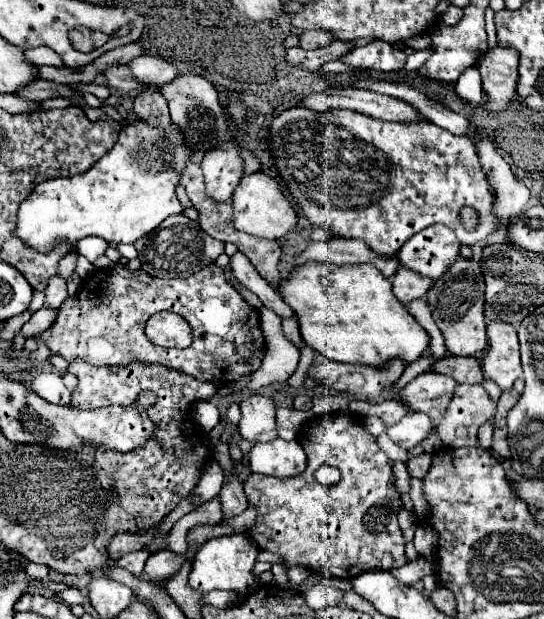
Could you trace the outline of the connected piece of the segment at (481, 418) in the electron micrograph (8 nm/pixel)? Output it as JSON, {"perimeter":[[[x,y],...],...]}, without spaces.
{"perimeter":[[[458,385],[452,403],[440,423],[440,439],[444,447],[478,445],[478,427],[496,415],[496,403],[482,385]]]}

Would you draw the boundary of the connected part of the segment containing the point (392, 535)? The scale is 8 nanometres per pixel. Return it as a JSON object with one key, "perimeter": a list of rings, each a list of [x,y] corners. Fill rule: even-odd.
{"perimeter":[[[334,411],[318,415],[302,425],[296,441],[308,455],[308,469],[302,475],[292,479],[274,479],[252,473],[244,483],[248,503],[256,507],[256,521],[248,529],[248,535],[252,537],[252,541],[256,541],[258,549],[284,555],[288,567],[304,565],[310,571],[332,575],[344,581],[354,579],[364,571],[374,571],[374,569],[390,571],[392,567],[404,565],[406,561],[404,537],[398,527],[398,513],[404,507],[404,503],[400,499],[400,491],[394,485],[394,473],[392,473],[394,463],[378,447],[376,437],[372,437],[366,431],[362,415],[350,411],[346,413]],[[322,465],[334,465],[342,471],[342,479],[338,485],[324,487],[322,483],[318,483],[314,473]]]}

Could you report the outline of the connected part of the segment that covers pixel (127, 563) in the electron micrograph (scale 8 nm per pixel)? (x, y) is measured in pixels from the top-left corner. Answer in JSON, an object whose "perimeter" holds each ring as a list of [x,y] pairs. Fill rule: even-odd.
{"perimeter":[[[140,549],[140,551],[132,551],[124,557],[120,557],[116,561],[116,565],[120,565],[122,569],[128,569],[130,573],[136,573],[136,577],[140,577],[144,573],[144,563],[148,557],[150,557],[148,549]]]}

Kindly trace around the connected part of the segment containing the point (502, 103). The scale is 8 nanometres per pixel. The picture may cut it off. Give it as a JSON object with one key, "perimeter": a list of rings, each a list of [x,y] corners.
{"perimeter":[[[496,47],[488,51],[478,69],[482,73],[482,87],[488,95],[486,107],[492,111],[508,109],[510,101],[516,97],[516,79],[518,79],[518,55],[514,49]]]}

